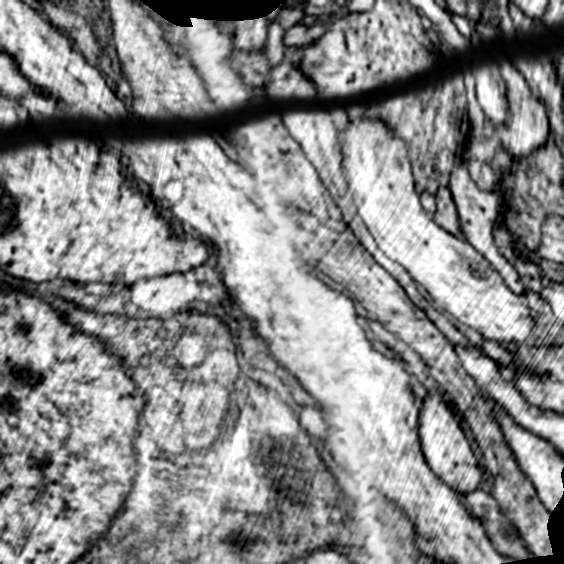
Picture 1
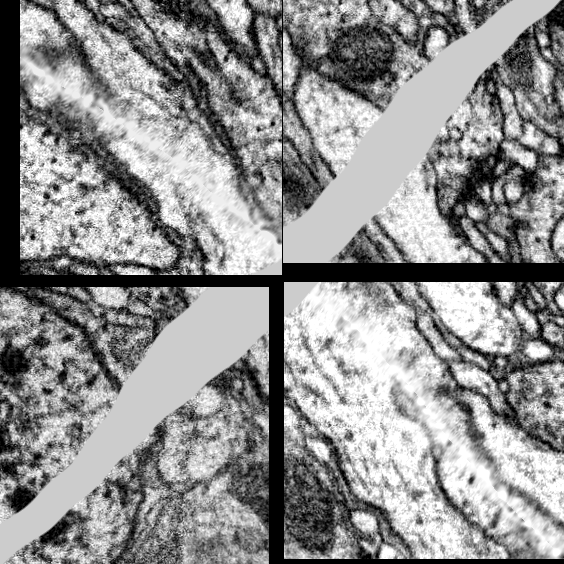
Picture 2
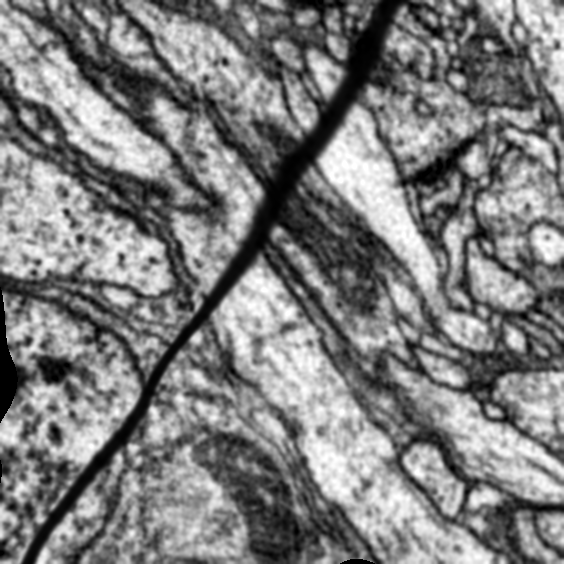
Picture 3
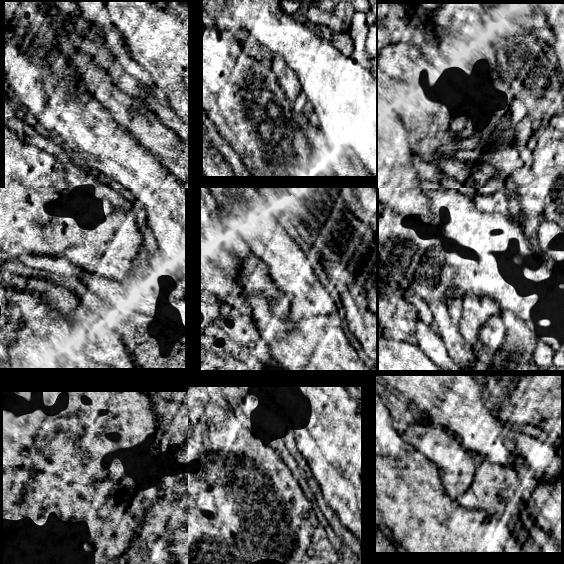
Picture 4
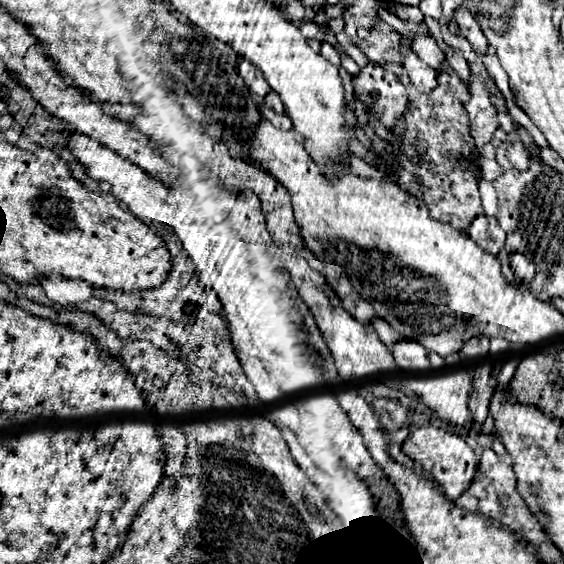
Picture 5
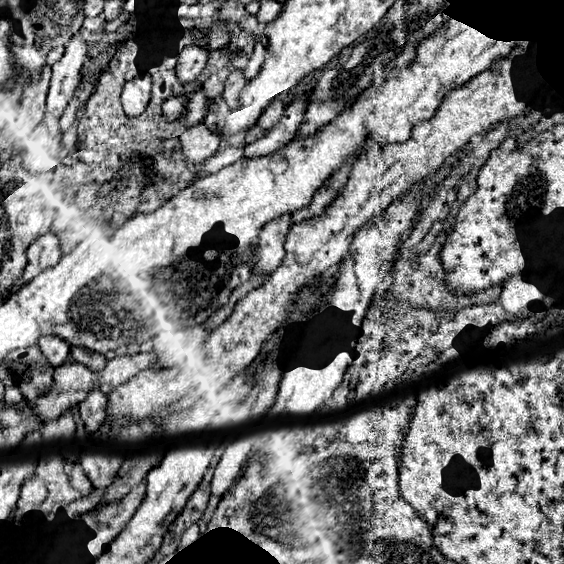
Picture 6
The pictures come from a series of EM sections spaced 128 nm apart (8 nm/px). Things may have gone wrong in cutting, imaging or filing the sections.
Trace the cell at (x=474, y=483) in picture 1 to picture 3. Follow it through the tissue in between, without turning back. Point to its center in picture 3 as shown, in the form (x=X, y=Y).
(x=424, y=461)

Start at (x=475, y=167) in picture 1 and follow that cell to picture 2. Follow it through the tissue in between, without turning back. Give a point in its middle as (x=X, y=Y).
(x=514, y=191)

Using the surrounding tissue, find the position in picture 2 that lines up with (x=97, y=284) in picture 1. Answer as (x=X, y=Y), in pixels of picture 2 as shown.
(x=99, y=269)

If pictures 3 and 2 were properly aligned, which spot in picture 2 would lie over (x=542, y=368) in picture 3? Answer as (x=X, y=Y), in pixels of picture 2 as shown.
(x=557, y=361)

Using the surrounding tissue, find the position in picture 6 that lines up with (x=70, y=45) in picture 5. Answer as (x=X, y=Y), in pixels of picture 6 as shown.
(x=475, y=46)

